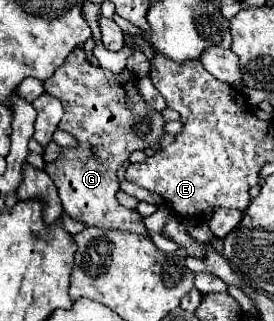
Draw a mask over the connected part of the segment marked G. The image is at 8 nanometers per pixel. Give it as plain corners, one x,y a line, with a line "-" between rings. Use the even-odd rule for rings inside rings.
75,49
75,53
67,57
55,75
43,83
43,87
45,93
63,103
65,113
59,129
71,133
79,145
77,149
63,149
59,161
47,163
45,171
53,179
63,201
63,209
69,217
85,223
85,227
119,229
149,237
145,225
141,223
141,215
133,209
123,209
115,199
115,193
119,191
115,173
121,163
127,161
131,151
151,147
163,135
165,125
159,111
141,99
135,81
135,75
127,73
127,69
123,73
95,69
89,65
85,51
-
141,119
149,121
149,131
145,135
135,135
133,127

